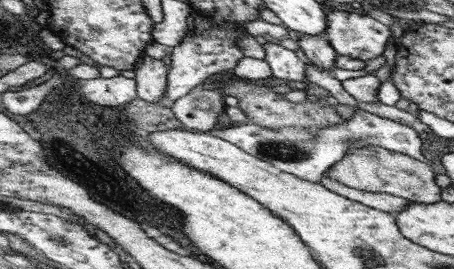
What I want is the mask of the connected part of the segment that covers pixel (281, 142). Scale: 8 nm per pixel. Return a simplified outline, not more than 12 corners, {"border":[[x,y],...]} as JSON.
{"border":[[365,110],[317,130],[257,124],[215,136],[321,183],[353,149],[423,159],[419,132]]}

